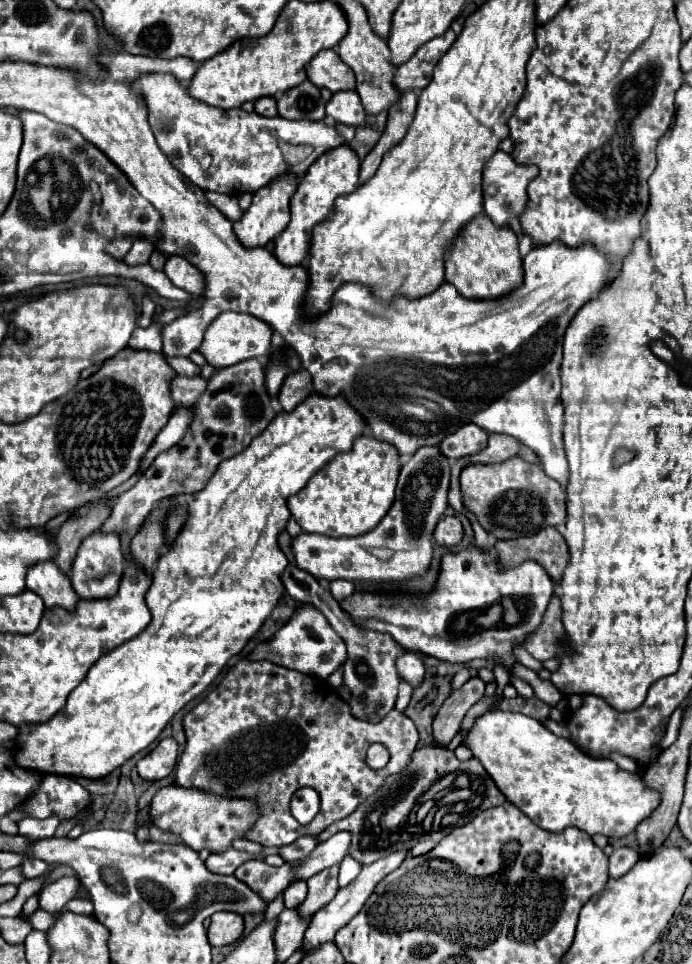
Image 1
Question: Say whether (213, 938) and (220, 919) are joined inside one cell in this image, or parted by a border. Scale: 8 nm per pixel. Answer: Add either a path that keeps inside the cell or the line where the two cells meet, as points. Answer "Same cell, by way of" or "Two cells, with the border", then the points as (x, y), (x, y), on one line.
Same cell, by way of (221, 932)

